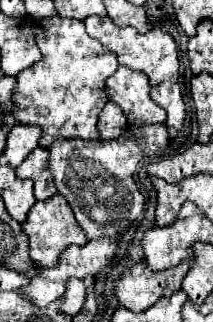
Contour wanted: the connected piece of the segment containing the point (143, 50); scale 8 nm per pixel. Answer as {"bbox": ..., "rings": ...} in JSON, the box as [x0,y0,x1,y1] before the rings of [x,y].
{"bbox":[84,16,186,132],"rings":[[[90,16],[90,18],[84,20],[84,24],[86,24],[86,32],[92,38],[102,42],[102,46],[106,50],[116,54],[118,64],[122,64],[126,68],[132,68],[132,70],[140,70],[140,72],[144,72],[148,76],[152,100],[168,112],[166,126],[174,128],[178,132],[184,126],[186,110],[184,110],[182,92],[180,92],[180,84],[178,84],[180,64],[178,64],[178,50],[176,50],[174,38],[170,34],[162,32],[162,30],[150,30],[146,34],[138,34],[136,28],[130,28],[130,26],[120,28],[120,26],[116,26],[108,16]]]}

